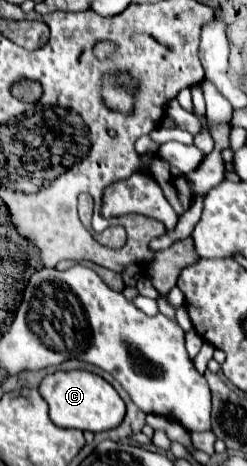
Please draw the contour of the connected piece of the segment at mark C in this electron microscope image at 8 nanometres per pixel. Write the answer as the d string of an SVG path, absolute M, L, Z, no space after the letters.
M85 369L55 371L47 375L39 385L41 397L49 405L49 417L57 427L81 429L81 431L109 431L117 427L125 417L125 403L119 393L101 375Z

